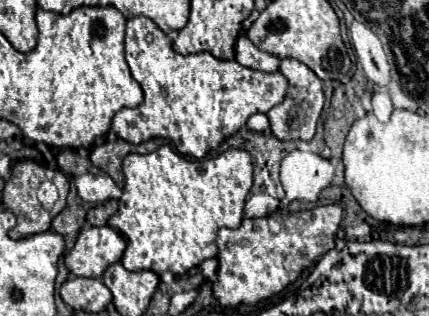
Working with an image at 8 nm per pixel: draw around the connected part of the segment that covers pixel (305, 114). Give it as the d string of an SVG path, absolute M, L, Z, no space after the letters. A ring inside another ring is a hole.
M282 59L280 63L280 73L290 81L288 85L288 95L286 99L272 107L266 115L270 119L270 129L272 133L282 139L282 141L290 141L290 139L304 139L310 141L314 137L314 129L318 123L318 117L322 113L324 107L324 93L322 93L322 81L316 77L314 71L310 71L304 63L300 63L298 59Z

